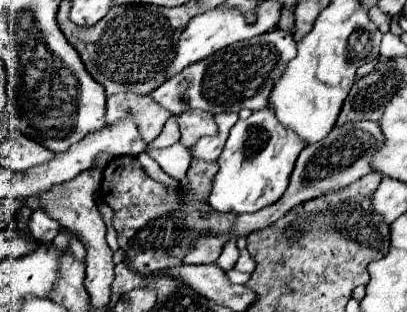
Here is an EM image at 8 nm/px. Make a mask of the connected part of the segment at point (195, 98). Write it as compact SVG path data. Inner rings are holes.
M274 28L250 40L230 44L200 62L192 62L152 90L150 98L174 116L188 110L204 110L212 114L240 112L242 108L260 110L268 106L272 86L280 80L280 74L294 56L296 42L292 40L292 34L282 28Z

